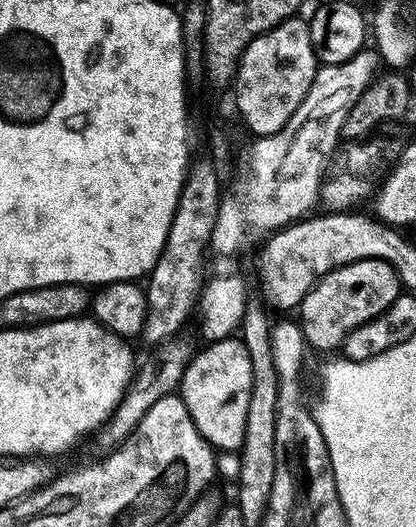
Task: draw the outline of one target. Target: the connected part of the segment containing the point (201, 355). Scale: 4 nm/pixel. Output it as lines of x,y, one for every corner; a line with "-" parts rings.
238,336
211,341
206,346
204,350
199,349
189,362
178,394
204,440
221,451
234,452
244,444
253,382
252,355

